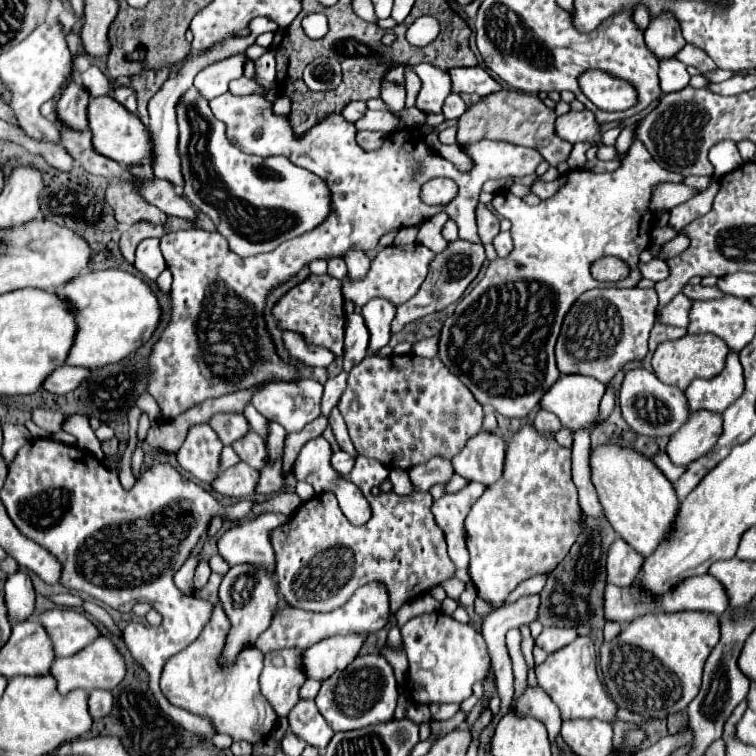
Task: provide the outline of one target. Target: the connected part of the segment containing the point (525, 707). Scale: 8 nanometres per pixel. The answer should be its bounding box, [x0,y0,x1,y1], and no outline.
[514,687,562,743]

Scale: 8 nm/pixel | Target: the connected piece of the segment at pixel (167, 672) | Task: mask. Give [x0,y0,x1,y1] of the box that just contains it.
[160,605,278,745]

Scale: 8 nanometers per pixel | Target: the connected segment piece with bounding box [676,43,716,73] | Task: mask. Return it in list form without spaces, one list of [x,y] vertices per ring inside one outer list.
[[[686,43],[680,49],[680,53],[676,53],[676,57],[682,63],[700,69],[700,73],[706,73],[706,71],[714,71],[716,69],[716,63],[706,55],[706,51],[700,49],[700,47],[696,47],[696,45],[690,45],[690,43]]]

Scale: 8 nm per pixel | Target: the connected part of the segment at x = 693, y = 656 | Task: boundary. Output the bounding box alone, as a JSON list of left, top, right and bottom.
[600,611,720,717]

